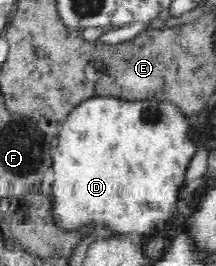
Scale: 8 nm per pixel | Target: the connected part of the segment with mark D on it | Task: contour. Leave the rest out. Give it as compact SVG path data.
M103 94L101 96L93 96L76 105L65 118L61 132L57 139L59 145L52 151L53 174L54 181L51 184L53 195L53 212L55 212L55 220L61 228L66 230L75 230L87 224L94 225L99 222L105 224L111 231L120 233L154 233L157 225L161 221L169 221L177 215L179 209L179 201L181 201L181 189L185 187L185 173L191 165L191 159L197 153L198 141L194 139L193 119L187 117L183 110L175 104L175 101L163 97L145 97L142 100L127 100L122 96L114 96L111 94Z

